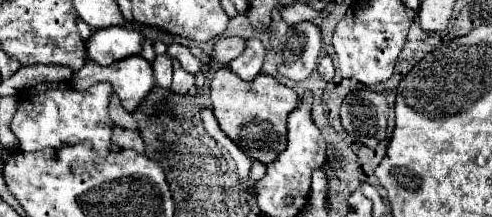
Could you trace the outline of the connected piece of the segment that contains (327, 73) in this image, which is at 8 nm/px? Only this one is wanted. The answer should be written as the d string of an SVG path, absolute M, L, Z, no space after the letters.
M324 56L320 58L318 62L318 72L324 80L332 80L334 78L334 66L332 66L332 58L330 56Z

